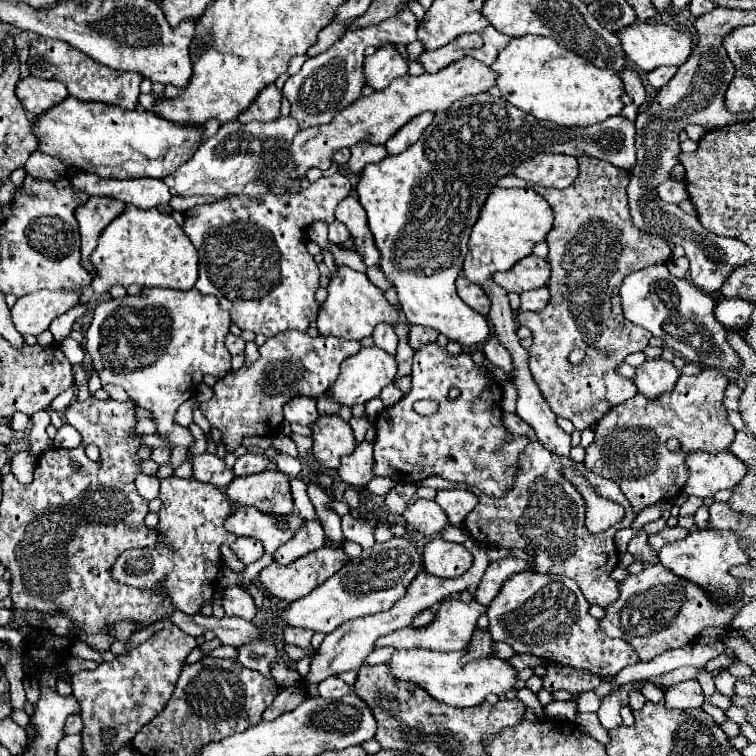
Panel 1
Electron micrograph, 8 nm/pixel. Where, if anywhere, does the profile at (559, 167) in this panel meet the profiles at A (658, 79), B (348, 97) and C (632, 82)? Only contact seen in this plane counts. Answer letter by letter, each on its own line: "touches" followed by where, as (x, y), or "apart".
A: apart
B: apart
C: apart

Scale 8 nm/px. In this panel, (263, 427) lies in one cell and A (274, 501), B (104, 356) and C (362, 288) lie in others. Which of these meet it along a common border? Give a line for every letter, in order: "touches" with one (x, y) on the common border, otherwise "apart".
A: apart
B: touches (224, 374)
C: touches (339, 337)

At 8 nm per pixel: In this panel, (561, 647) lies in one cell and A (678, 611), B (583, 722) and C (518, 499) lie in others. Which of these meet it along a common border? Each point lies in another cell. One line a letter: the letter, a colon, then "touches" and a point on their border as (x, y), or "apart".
A: touches (619, 638)
B: apart
C: touches (563, 575)

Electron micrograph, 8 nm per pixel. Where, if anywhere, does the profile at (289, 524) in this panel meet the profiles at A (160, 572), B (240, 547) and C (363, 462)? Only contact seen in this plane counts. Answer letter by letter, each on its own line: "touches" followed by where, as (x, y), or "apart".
A: touches (225, 525)
B: touches (255, 538)
C: apart

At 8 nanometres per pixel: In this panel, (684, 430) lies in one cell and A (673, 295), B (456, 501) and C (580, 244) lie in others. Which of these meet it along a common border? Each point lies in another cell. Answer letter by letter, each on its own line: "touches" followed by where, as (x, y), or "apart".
A: touches (716, 369)
B: apart
C: touches (613, 407)

